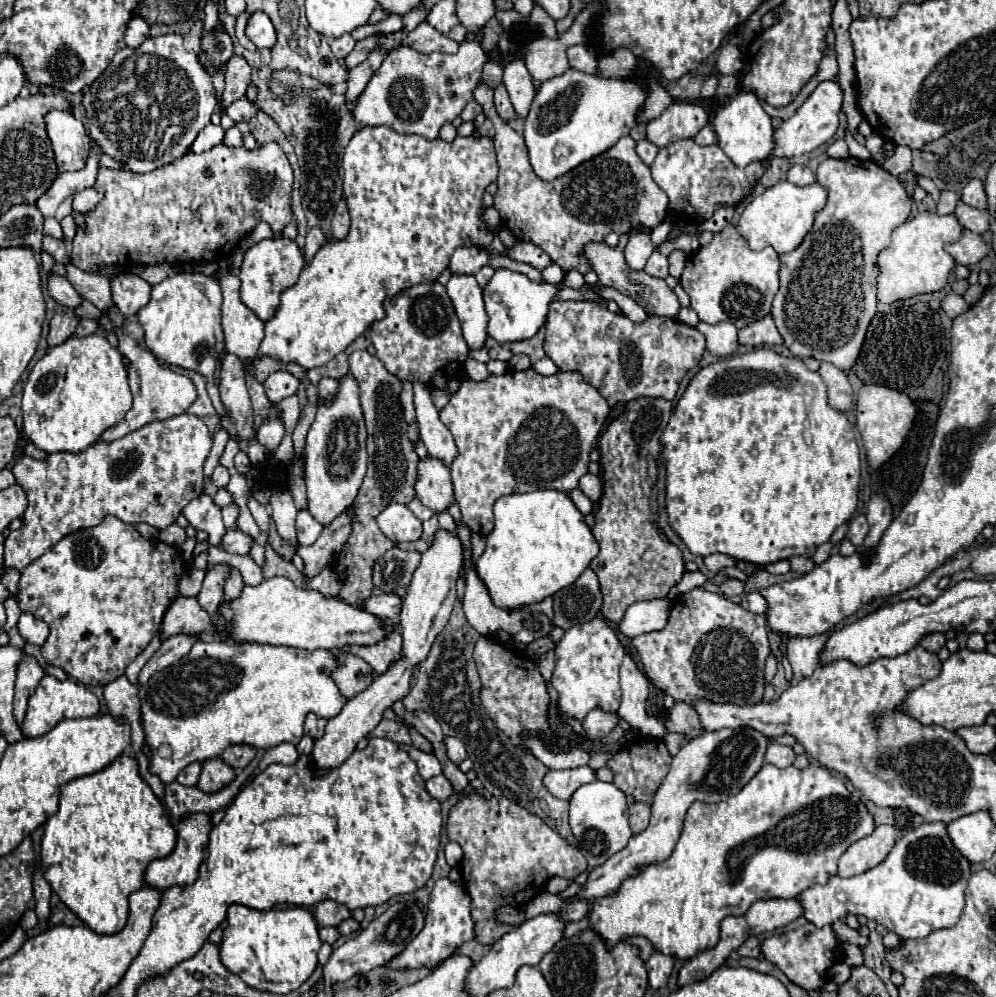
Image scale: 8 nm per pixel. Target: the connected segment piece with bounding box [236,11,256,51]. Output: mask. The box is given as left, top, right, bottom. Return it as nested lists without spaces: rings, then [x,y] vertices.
[[[244,11],[244,13],[242,13],[242,17],[238,17],[238,21],[236,21],[236,39],[238,39],[238,43],[240,43],[244,49],[248,49],[248,51],[256,51],[256,45],[246,37],[248,17],[250,17],[250,13],[248,13],[248,11]]]

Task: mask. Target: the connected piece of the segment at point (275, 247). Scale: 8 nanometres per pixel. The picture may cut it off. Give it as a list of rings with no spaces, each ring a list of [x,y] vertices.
[[[274,237],[274,239],[264,239],[264,241],[256,243],[244,255],[240,275],[238,275],[242,281],[242,303],[260,321],[264,321],[264,323],[270,321],[270,317],[274,317],[274,313],[278,311],[280,293],[284,289],[296,285],[302,267],[304,267],[304,251],[298,245],[294,245],[292,239]]]

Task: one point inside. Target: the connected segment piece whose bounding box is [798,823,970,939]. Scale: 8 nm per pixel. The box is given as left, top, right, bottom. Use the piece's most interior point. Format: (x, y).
(919, 888)

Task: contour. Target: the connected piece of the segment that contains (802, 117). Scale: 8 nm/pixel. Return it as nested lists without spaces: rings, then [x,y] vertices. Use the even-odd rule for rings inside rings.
[[[822,81],[812,95],[804,101],[804,105],[790,117],[786,119],[776,131],[774,131],[774,149],[770,157],[798,157],[804,153],[814,151],[822,143],[830,141],[832,135],[838,129],[838,115],[842,109],[842,89],[836,81]]]

